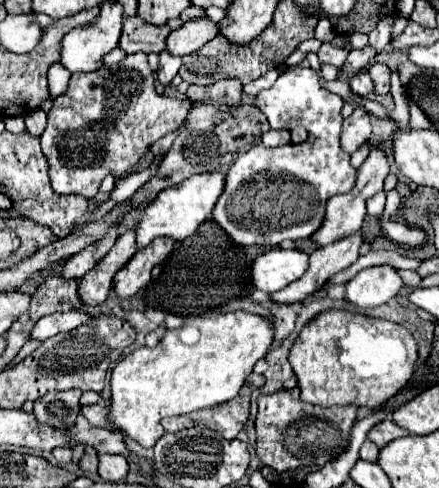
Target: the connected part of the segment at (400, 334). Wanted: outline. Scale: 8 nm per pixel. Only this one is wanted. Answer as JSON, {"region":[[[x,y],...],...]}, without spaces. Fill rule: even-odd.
{"region":[[[350,310],[318,314],[300,332],[290,354],[302,402],[324,408],[338,404],[380,408],[408,384],[416,362],[418,344],[408,328]]]}

